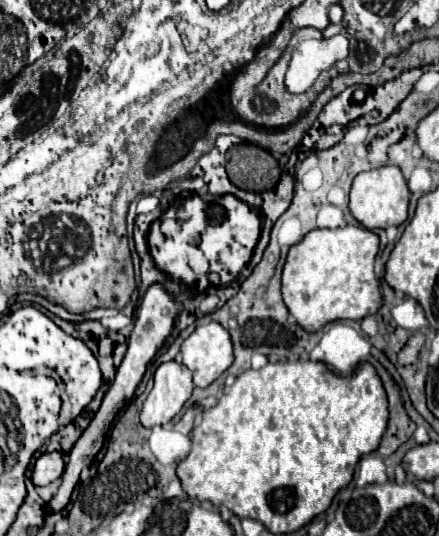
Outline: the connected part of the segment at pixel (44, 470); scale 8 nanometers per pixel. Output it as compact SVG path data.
M52 451L48 455L38 457L30 479L32 479L34 487L44 487L44 485L50 485L52 481L60 479L60 473L64 473L64 455L60 451Z

